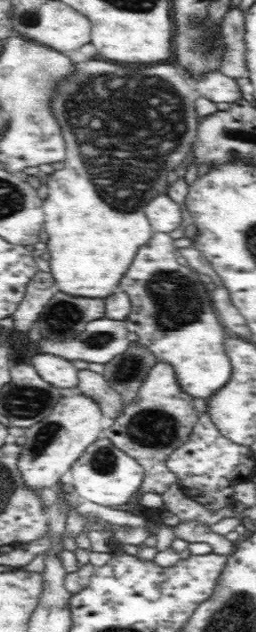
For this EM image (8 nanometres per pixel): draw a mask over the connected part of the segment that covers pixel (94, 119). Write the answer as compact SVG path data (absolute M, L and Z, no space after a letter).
M93 57L87 62L81 62L81 72L77 72L77 76L73 76L73 80L69 80L69 84L65 84L65 88L61 88L61 96L57 96L57 100L53 100L53 112L57 112L57 120L61 120L61 130L65 132L65 142L67 142L67 160L65 160L65 168L57 170L55 174L51 174L53 170L44 175L45 184L47 185L48 196L43 200L45 226L44 231L49 235L46 242L47 251L51 255L49 266L50 273L55 279L58 291L64 295L73 296L82 299L105 299L109 294L113 295L113 288L119 286L121 278L125 276L125 272L129 270L137 252L143 246L151 241L155 232L145 215L144 206L153 200L156 196L165 195L167 190L167 174L171 170L175 170L177 166L188 163L191 157L189 146L194 142L197 136L198 116L195 111L195 100L199 94L195 89L197 85L192 79L186 78L183 71L175 64L157 64L157 68L137 68L137 66L123 66L123 64L113 64L113 62L101 62Z

